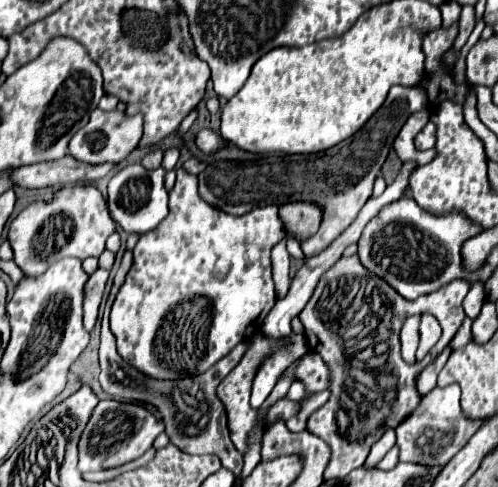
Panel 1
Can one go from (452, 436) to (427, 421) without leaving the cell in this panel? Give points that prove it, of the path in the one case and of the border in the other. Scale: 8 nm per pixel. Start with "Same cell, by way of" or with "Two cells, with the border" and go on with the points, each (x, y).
Same cell, by way of (451, 431)

